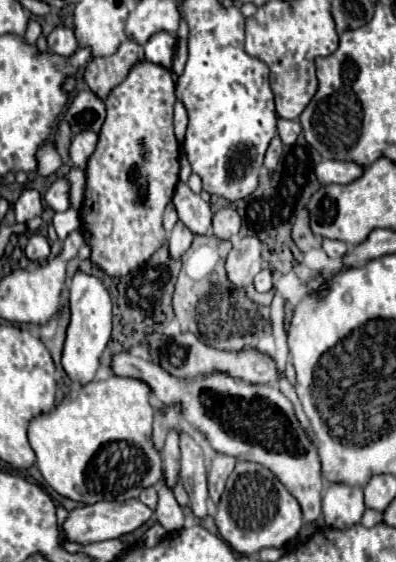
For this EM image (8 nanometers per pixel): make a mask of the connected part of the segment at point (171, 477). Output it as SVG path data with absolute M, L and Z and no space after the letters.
M173 430L163 446L163 466L165 466L165 484L173 488L179 482L179 436L177 430Z

